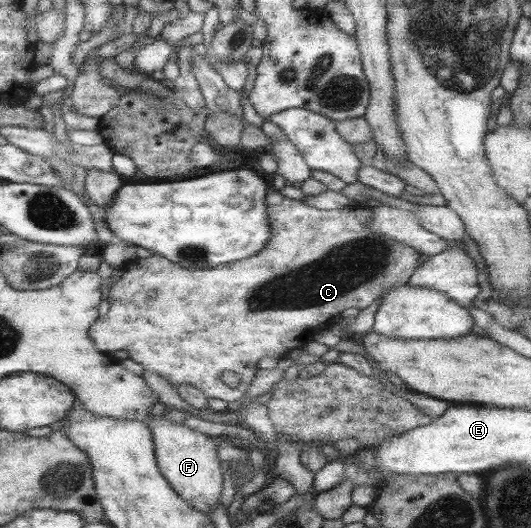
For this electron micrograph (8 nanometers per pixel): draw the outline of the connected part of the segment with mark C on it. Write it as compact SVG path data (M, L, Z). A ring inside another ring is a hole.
M283 198L280 203L266 206L267 219L270 227L270 238L265 247L256 253L253 257L240 259L239 261L228 262L219 267L213 267L201 271L201 269L181 269L172 261L165 259L157 254L152 254L147 258L134 257L123 269L121 279L115 281L109 287L107 313L97 316L95 321L88 327L87 337L99 352L110 355L114 351L124 351L128 359L135 361L144 371L155 373L162 377L171 388L187 385L199 390L205 398L220 399L229 402L241 400L245 397L245 391L248 389L251 381L254 379L256 367L262 357L273 357L280 359L286 353L293 349L301 349L313 336L315 331L319 331L323 325L328 325L344 309L356 307L365 309L375 299L381 297L388 289L408 283L409 276L415 271L417 258L420 256L417 249L393 241L390 237L383 234L372 233L370 228L370 219L372 218L371 207L353 207L351 205L343 206L337 209L317 209L311 207L301 200ZM224 371L230 371L235 376L239 376L239 383L232 390L227 389L220 382L221 374Z

